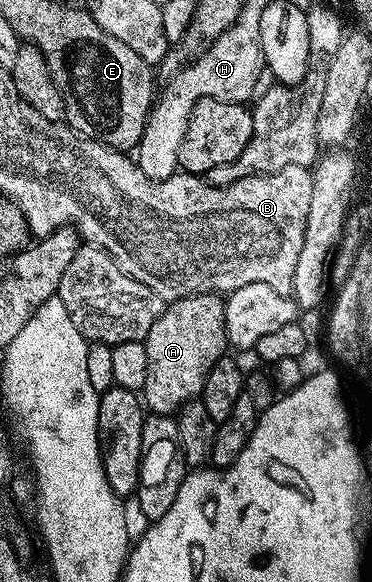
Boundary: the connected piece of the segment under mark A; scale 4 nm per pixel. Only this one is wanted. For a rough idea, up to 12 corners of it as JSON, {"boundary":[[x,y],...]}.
{"boundary":[[225,300],[169,302],[145,343],[145,408],[177,414],[227,352]]}

